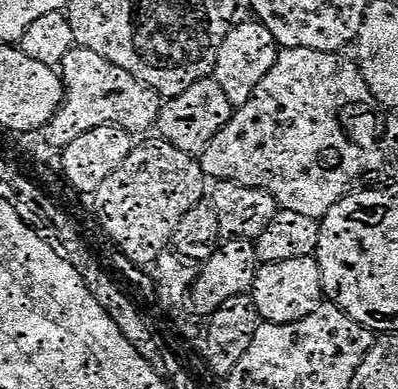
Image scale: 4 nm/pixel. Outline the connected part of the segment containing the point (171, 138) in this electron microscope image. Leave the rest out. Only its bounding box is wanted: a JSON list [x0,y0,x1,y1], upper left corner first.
[155,76,235,158]

